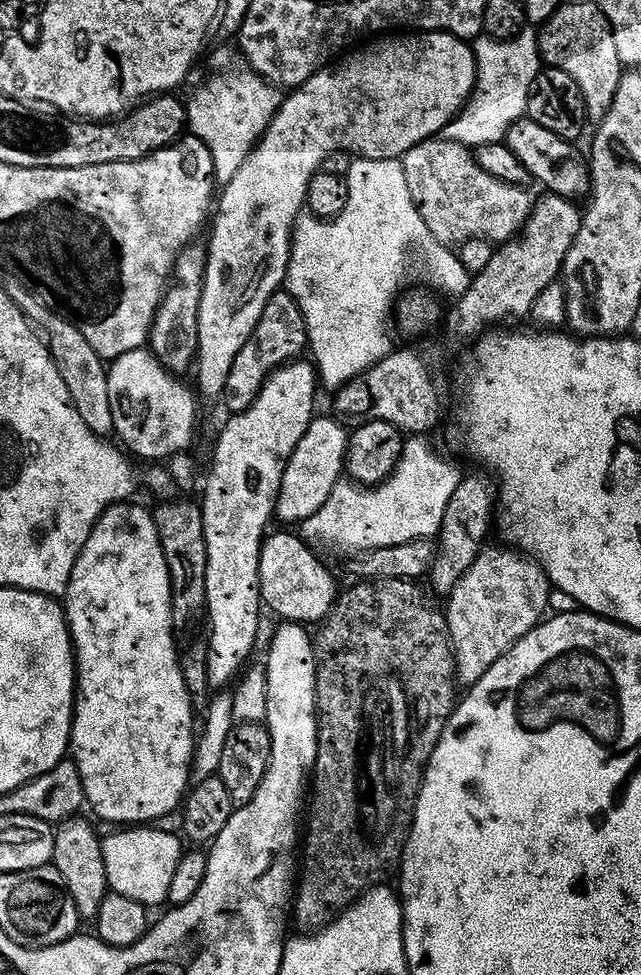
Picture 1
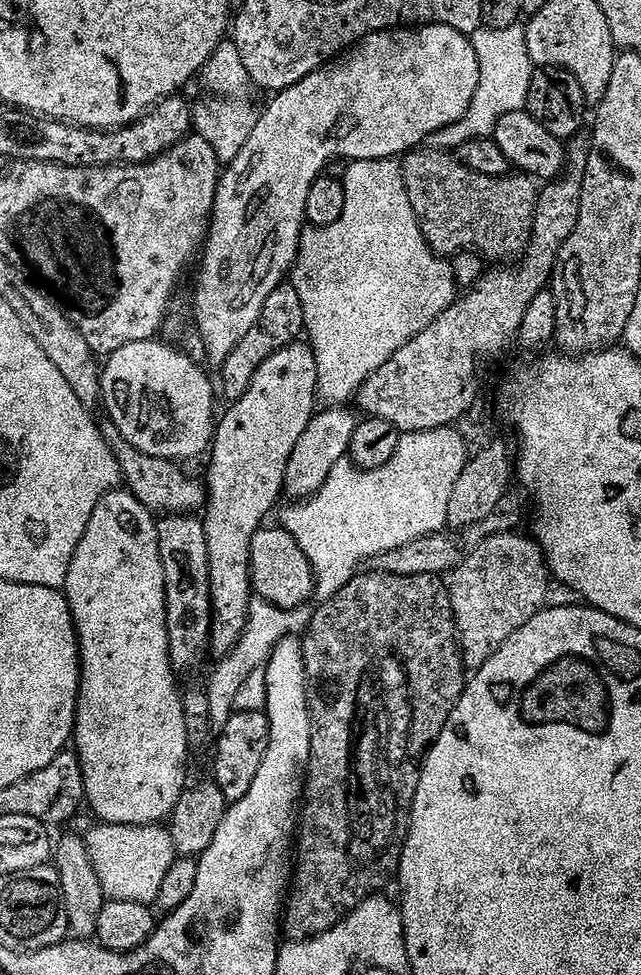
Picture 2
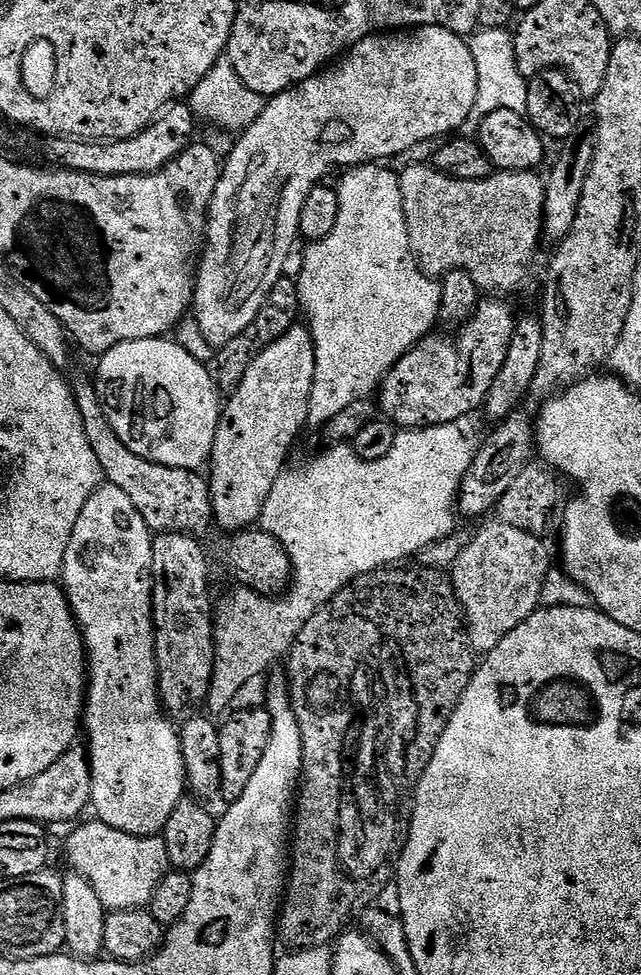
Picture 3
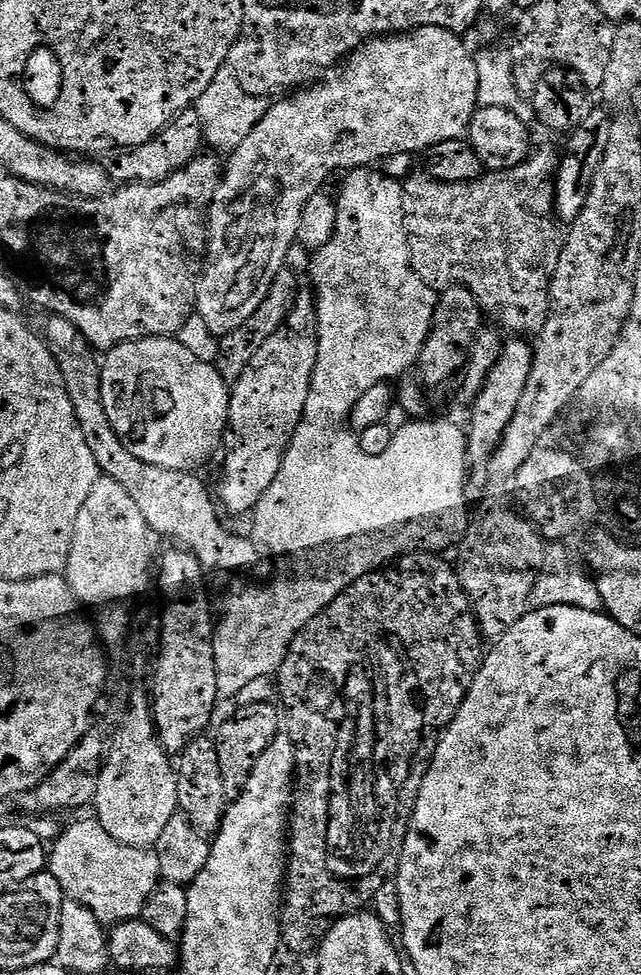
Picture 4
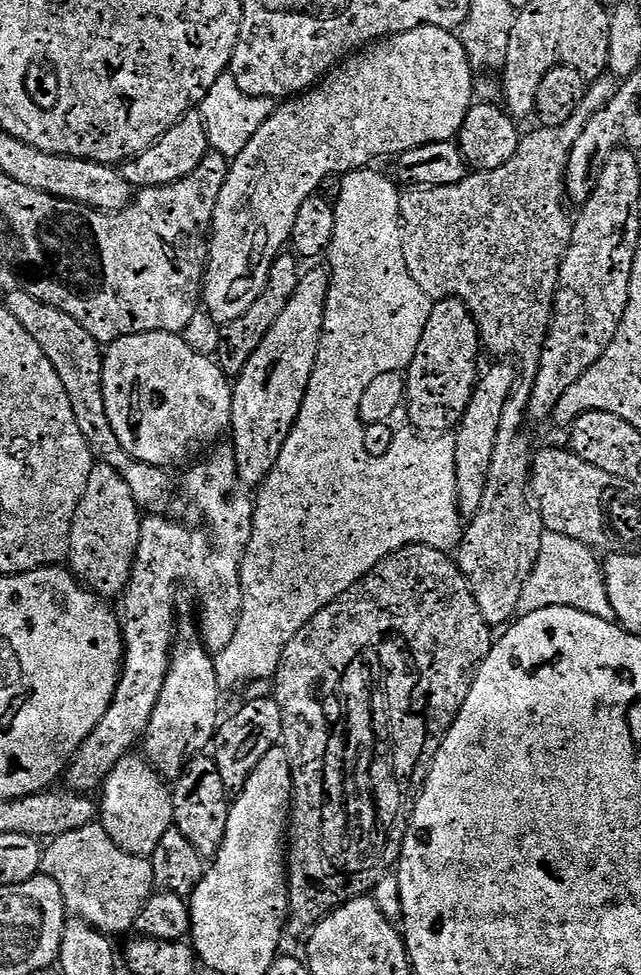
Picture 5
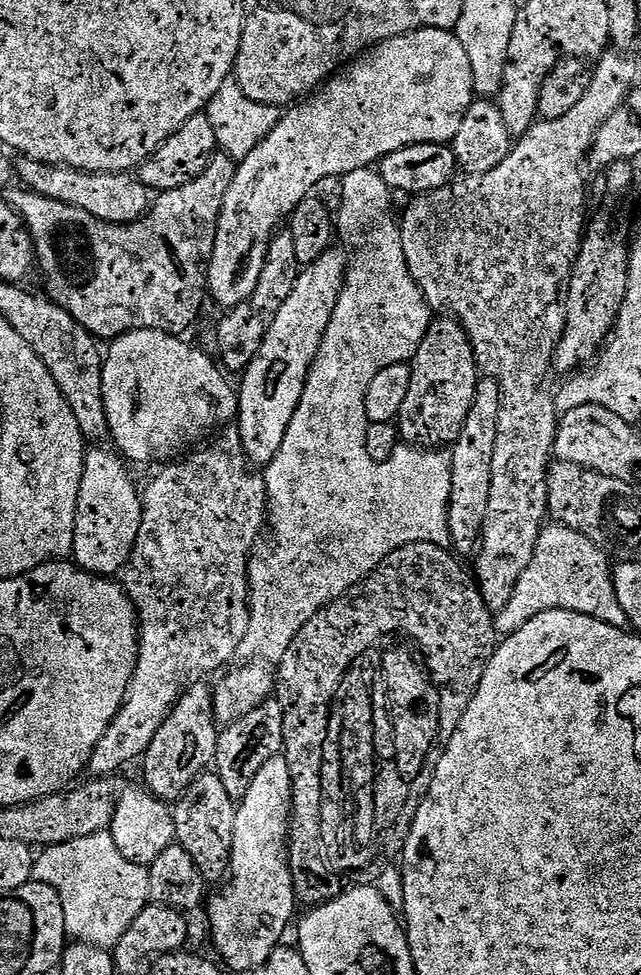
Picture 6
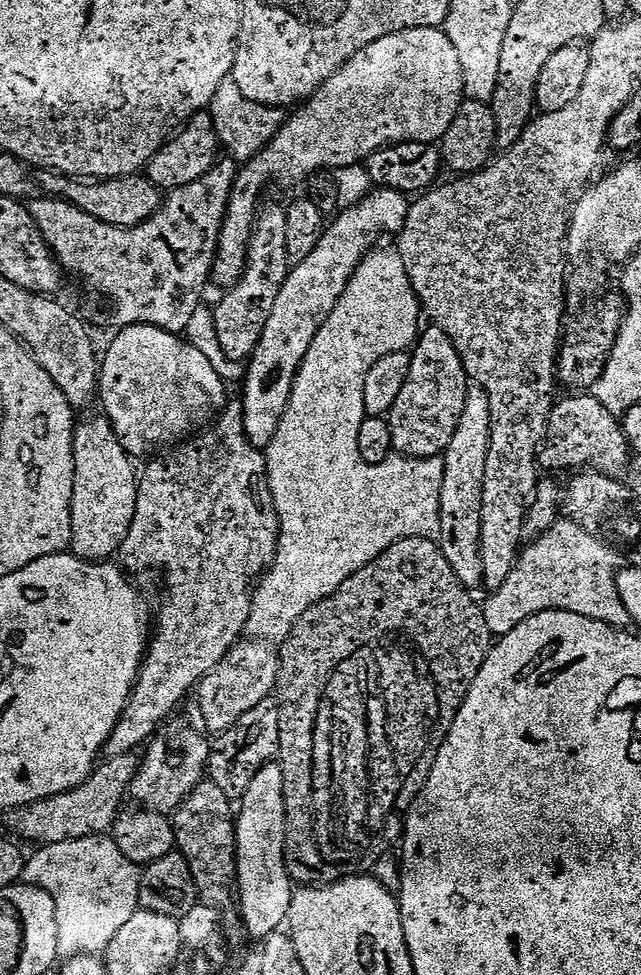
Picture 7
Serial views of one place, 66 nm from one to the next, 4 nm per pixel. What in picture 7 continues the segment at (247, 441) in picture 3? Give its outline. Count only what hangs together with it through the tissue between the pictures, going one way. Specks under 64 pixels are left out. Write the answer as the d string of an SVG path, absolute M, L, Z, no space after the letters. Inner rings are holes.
M393 188L373 191L359 204L345 207L344 213L325 227L313 252L289 271L278 294L278 302L274 302L274 310L270 310L266 330L262 330L262 342L258 342L243 373L244 425L248 441L254 447L267 449L274 438L278 422L282 422L282 414L288 409L292 387L310 350L310 342L314 342L318 330L322 330L326 318L330 318L338 298L342 298L364 257L381 243L380 232L398 234L402 231L409 203L405 193L395 192Z

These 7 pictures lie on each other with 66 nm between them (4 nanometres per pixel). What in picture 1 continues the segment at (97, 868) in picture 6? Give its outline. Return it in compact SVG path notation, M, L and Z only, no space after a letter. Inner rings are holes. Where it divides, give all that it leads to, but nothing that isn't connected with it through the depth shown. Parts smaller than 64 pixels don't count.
M128 826L113 832L116 832L113 836L104 836L102 840L107 887L113 893L145 906L163 905L167 901L170 881L174 878L174 870L178 870L182 855L181 837L165 832L159 826Z

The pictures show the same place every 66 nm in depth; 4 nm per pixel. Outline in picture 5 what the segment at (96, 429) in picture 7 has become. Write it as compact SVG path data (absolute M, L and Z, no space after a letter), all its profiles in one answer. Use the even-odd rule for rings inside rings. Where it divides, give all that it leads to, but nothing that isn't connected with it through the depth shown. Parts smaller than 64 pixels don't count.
M93 463L86 494L82 494L82 502L78 502L70 530L67 563L72 575L97 596L119 597L132 577L141 523L142 509L136 505L134 494L130 494L130 486L122 482L122 474L105 464Z

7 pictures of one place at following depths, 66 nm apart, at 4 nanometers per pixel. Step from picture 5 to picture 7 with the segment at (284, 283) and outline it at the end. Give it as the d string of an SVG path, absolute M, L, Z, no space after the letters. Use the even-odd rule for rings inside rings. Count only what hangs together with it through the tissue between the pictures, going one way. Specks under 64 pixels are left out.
M267 204L259 209L256 217L252 240L248 244L248 265L244 268L242 278L223 293L220 305L215 305L213 311L214 326L218 330L218 346L222 346L222 354L241 362L251 360L258 342L262 342L262 330L266 330L270 310L274 310L274 302L278 302L278 294L290 271L286 211L276 204Z

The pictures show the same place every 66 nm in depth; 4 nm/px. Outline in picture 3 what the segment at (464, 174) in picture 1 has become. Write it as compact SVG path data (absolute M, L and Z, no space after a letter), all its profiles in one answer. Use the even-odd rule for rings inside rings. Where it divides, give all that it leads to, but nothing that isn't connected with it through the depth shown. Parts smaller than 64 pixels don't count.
M431 163L410 166L406 171L399 173L400 189L402 190L402 206L406 214L406 226L408 227L408 237L412 243L412 255L416 257L420 269L427 272L433 278L443 278L450 271L465 271L477 284L479 291L484 294L508 294L504 292L516 292L524 284L524 279L528 276L528 267L532 264L532 259L536 256L536 247L542 241L544 230L544 203L546 202L546 190L544 189L546 180L543 175L539 176L539 171L531 172L501 172L493 171L492 175L481 180L459 180L450 178L433 168Z

